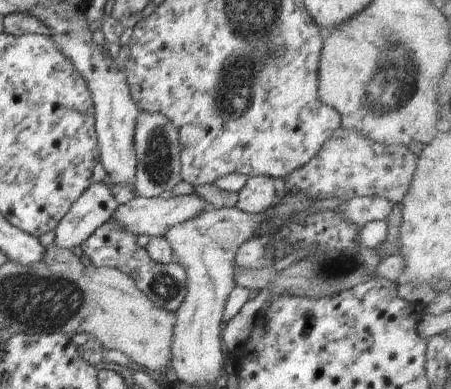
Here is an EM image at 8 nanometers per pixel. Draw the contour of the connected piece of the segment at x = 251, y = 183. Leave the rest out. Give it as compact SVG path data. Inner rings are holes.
M268 175L248 177L241 191L238 191L236 207L248 214L269 211L281 192L274 178Z

